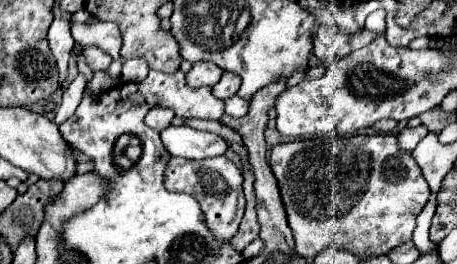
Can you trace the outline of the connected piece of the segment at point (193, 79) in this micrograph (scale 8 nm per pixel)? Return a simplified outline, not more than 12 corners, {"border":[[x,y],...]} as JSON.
{"border":[[201,62],[187,74],[187,86],[213,88],[223,70]]}

